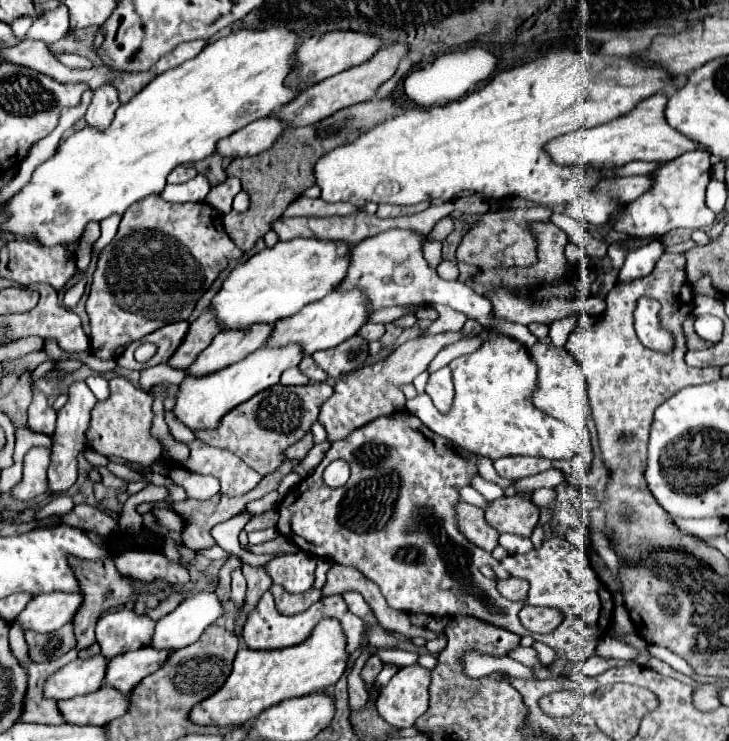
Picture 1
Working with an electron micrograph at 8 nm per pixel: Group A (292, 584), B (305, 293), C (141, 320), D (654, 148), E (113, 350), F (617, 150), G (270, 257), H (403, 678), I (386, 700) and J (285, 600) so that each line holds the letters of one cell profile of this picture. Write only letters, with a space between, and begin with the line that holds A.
A
B G
C E
D F
H I
J

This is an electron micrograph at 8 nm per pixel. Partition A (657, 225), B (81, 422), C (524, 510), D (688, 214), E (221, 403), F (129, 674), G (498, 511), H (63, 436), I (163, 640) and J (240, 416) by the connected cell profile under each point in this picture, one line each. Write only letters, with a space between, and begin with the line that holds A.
A D
B H
C G
E
F
I
J

